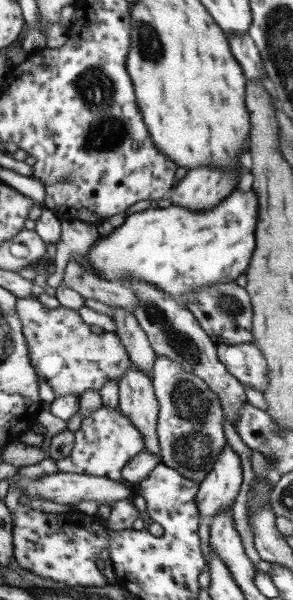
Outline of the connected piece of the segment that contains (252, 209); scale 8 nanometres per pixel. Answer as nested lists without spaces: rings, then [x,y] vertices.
[[[251,187],[250,191],[236,189],[222,204],[210,210],[191,210],[187,206],[174,204],[165,208],[150,206],[132,213],[109,235],[100,237],[88,252],[87,258],[102,279],[147,282],[168,294],[185,298],[205,286],[234,282],[240,274],[246,274],[257,249],[259,202],[258,195]]]

